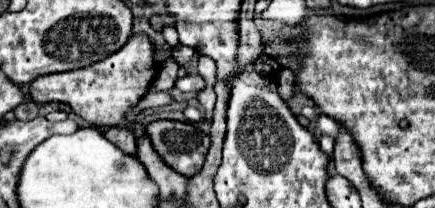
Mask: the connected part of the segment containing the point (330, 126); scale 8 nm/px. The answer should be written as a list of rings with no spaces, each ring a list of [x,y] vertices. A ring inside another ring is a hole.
[[[325,114],[319,116],[319,120],[317,120],[317,130],[323,132],[323,134],[329,134],[329,136],[333,136],[333,138],[337,138],[337,134],[339,134],[337,122],[335,122],[333,118],[325,116]]]

